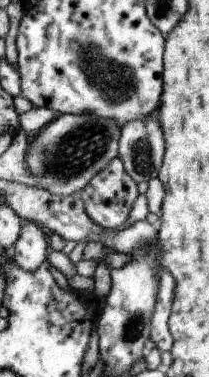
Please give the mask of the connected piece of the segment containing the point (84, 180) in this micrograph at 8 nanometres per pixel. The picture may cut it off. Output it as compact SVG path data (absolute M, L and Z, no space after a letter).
M80 112L77 114L59 114L37 133L37 137L27 146L25 162L28 173L34 178L36 188L58 197L78 193L90 180L118 157L118 138L120 127L110 118L98 118L94 114Z

